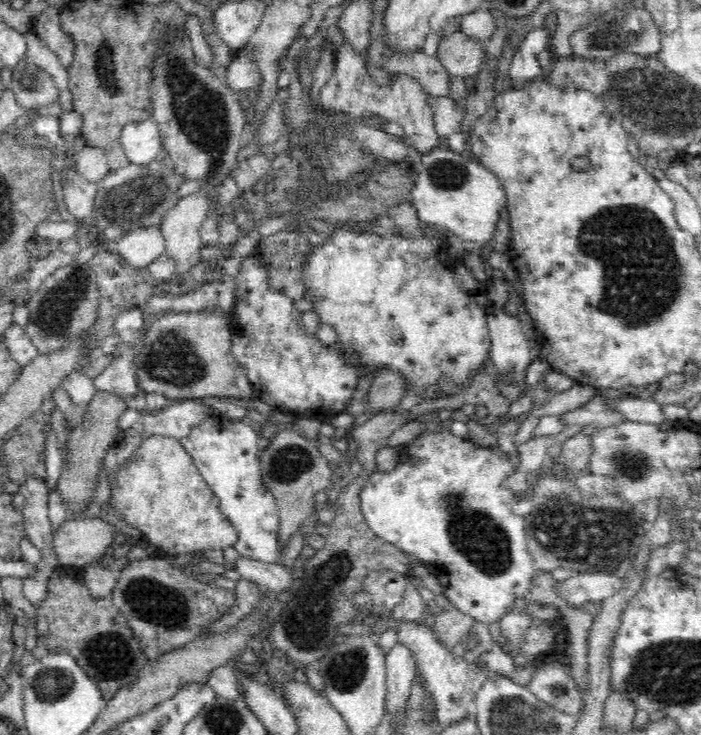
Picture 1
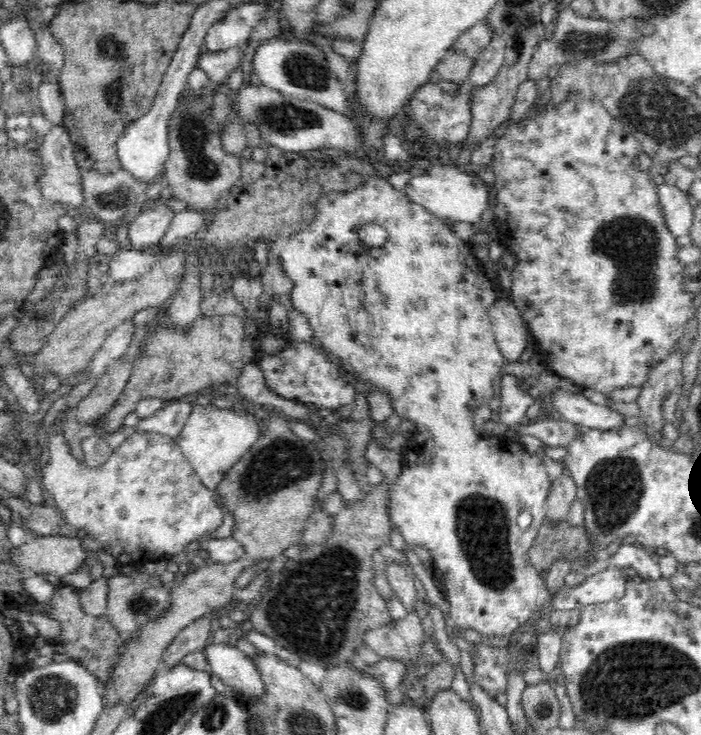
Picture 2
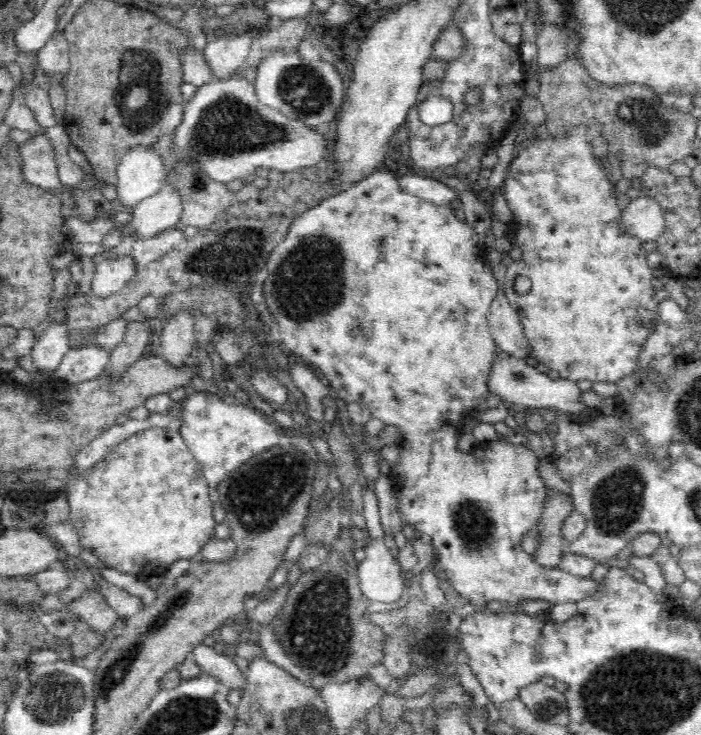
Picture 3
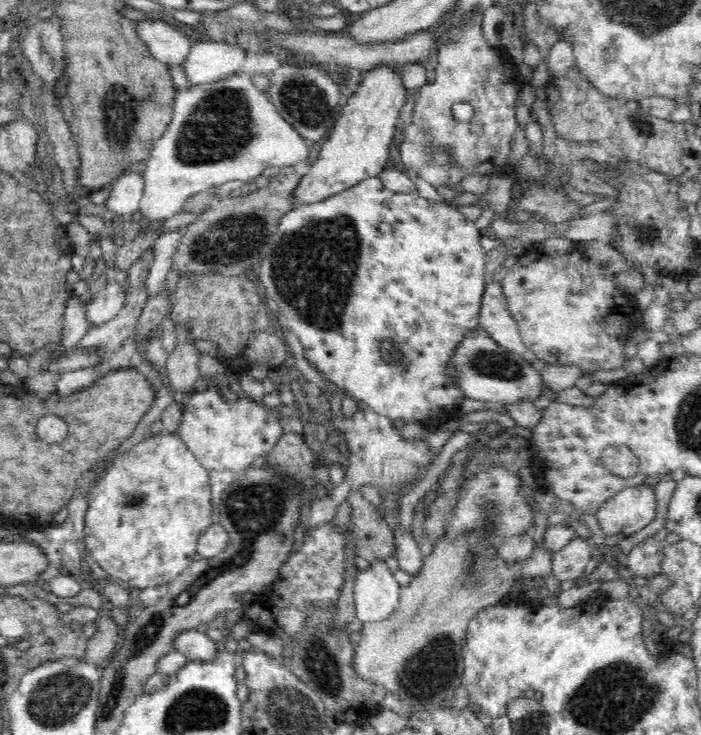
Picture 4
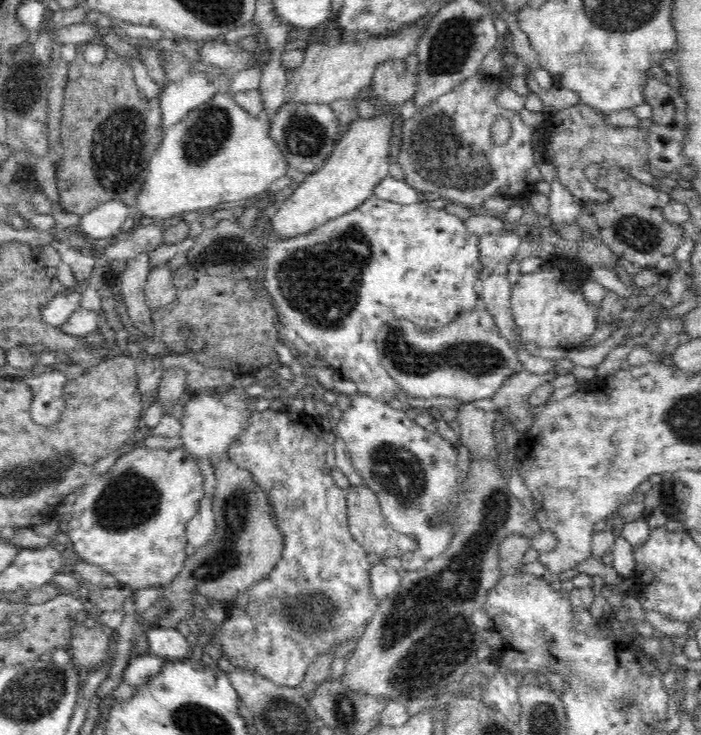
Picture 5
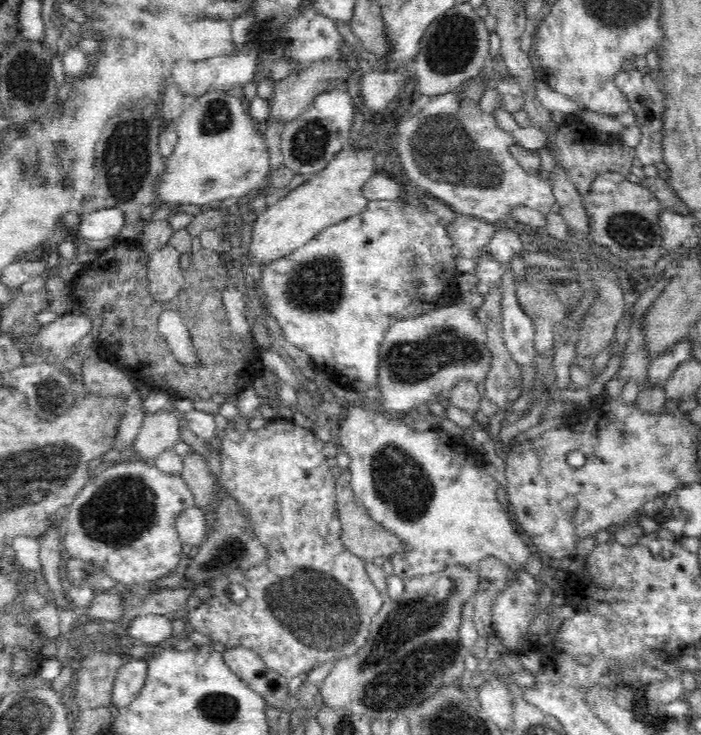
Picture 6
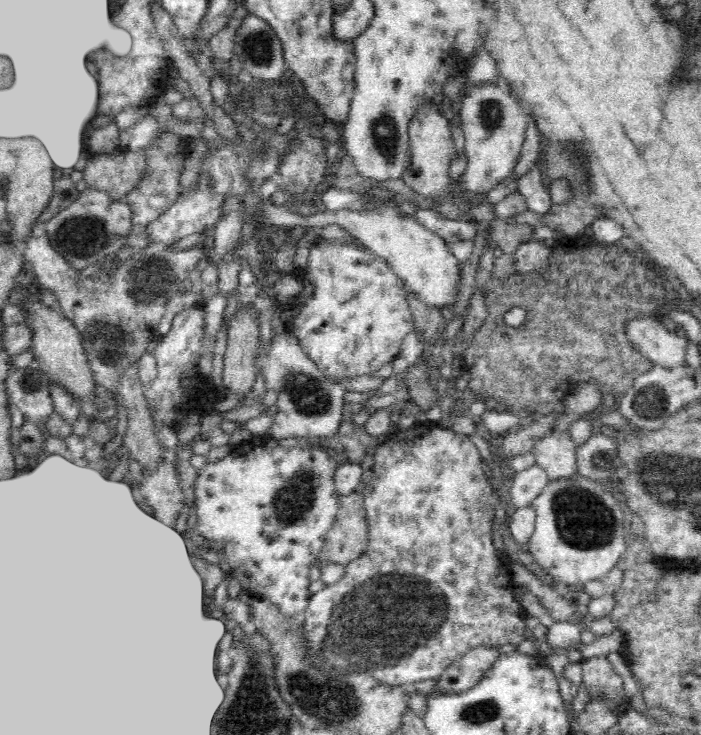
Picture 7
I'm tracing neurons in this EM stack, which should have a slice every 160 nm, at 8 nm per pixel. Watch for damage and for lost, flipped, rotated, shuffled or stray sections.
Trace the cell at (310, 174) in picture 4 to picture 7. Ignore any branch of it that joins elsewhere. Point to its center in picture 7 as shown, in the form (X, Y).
(415, 254)

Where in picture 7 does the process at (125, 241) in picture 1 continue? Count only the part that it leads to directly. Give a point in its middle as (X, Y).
(493, 123)

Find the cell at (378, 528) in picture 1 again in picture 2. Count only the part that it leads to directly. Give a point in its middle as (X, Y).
(411, 319)

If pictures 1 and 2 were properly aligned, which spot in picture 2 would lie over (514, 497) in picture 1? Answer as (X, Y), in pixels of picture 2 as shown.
(521, 505)

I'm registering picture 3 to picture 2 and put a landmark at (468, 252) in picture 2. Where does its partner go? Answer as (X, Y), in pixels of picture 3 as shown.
(472, 252)

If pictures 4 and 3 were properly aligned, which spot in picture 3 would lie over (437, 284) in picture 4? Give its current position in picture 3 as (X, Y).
(443, 284)

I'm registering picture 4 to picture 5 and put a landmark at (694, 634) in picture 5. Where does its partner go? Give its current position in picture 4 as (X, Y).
(678, 633)

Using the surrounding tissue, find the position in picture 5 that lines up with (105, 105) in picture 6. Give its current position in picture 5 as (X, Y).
(96, 112)

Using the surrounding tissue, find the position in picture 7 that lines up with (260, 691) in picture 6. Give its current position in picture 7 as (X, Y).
(446, 696)

